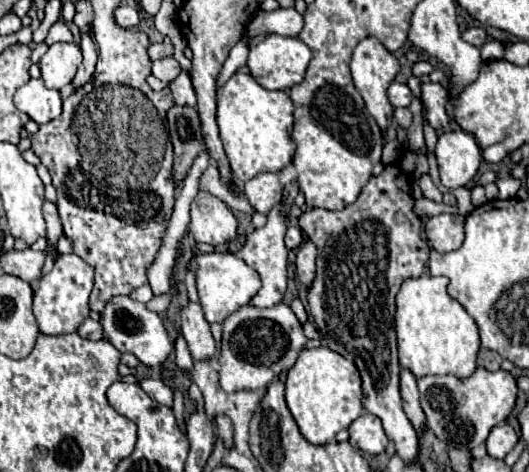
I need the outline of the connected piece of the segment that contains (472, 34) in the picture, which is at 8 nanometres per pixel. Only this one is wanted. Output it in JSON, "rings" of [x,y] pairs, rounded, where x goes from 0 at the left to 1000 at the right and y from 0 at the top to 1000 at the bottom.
{"rings":[[[890,57],[890,61],[883,61],[883,66],[875,70],[875,83],[879,83],[883,91],[890,91],[890,95],[902,95],[902,100],[909,100],[909,95],[921,91],[921,87],[928,87],[928,78],[921,74],[921,66],[917,66],[913,57]]]}

